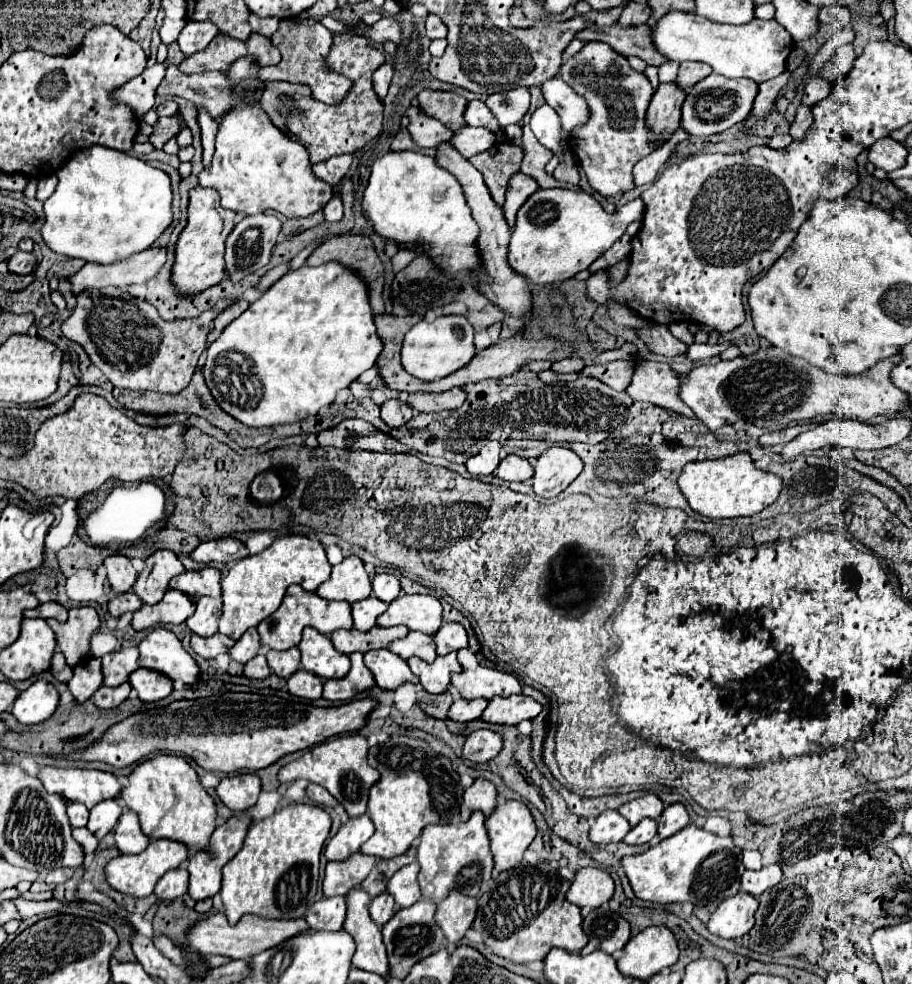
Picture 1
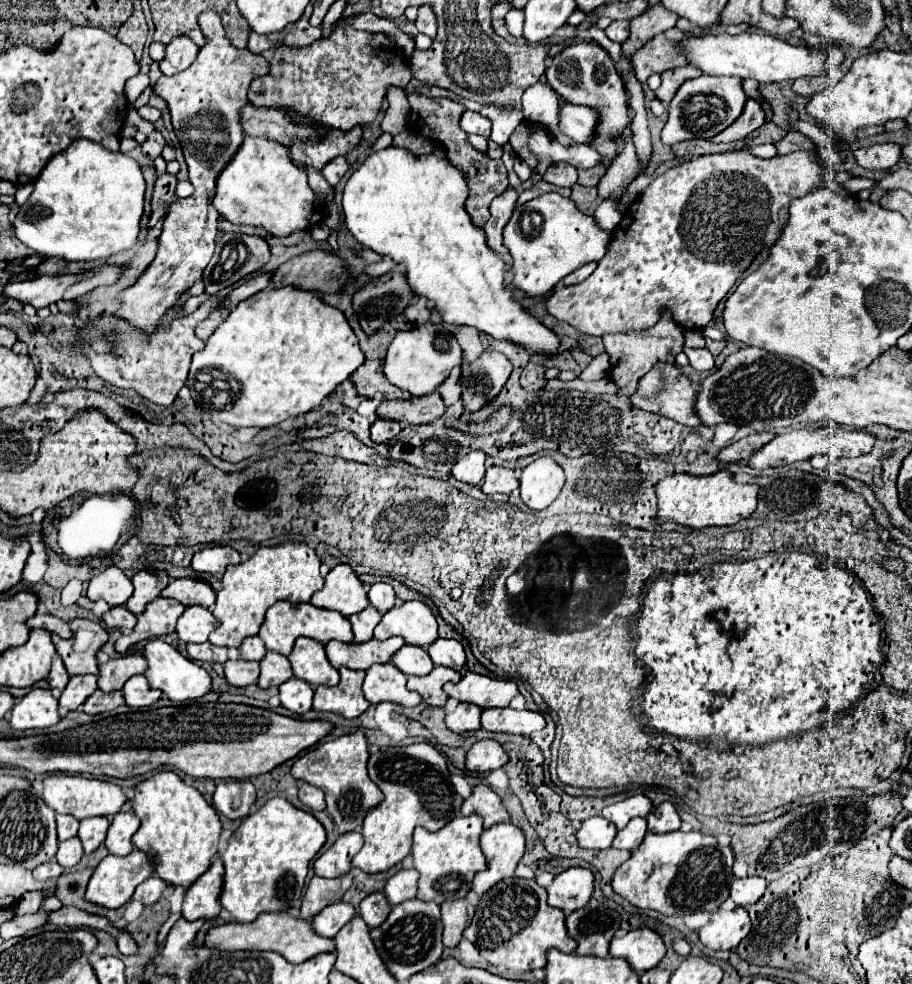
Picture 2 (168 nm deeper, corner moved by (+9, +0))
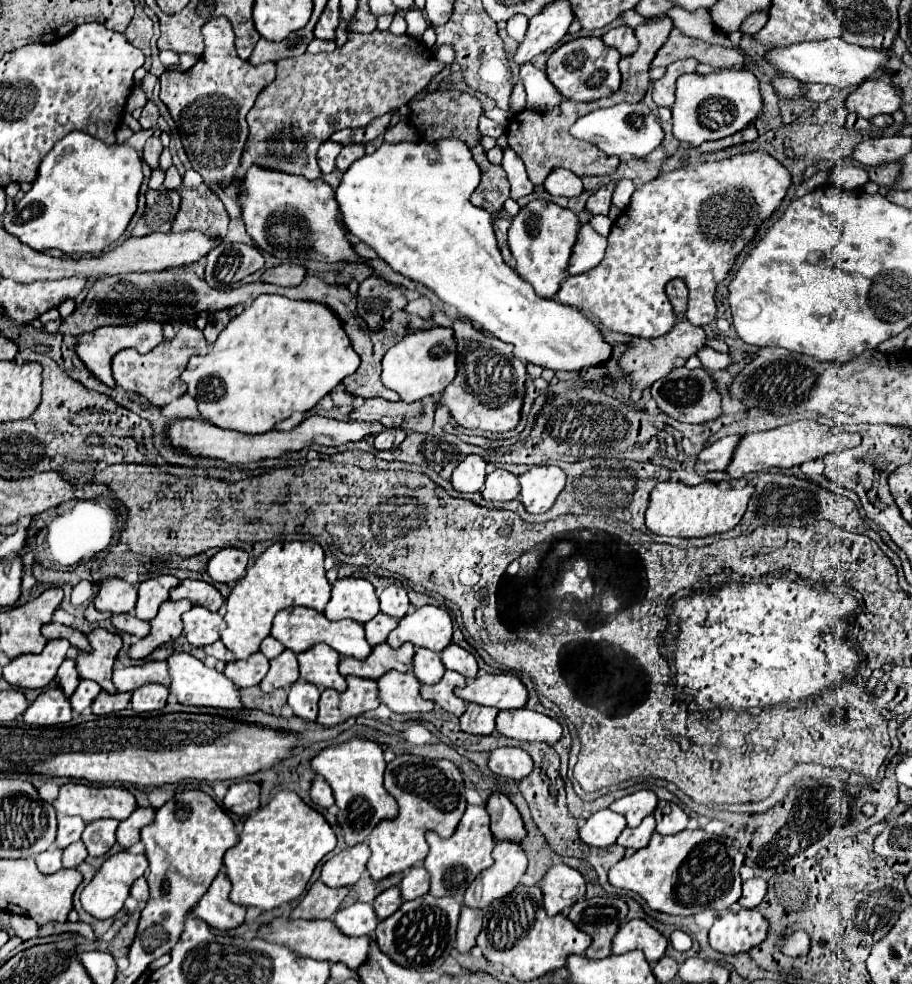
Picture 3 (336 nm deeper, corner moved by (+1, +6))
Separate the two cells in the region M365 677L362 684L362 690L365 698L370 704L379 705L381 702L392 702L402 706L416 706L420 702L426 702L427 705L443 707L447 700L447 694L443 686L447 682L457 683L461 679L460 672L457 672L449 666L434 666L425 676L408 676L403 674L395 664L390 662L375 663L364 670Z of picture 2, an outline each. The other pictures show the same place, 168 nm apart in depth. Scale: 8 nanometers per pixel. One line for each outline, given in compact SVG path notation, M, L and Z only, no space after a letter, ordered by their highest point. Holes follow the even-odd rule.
M390 662L386 663L375 663L364 670L365 677L362 684L362 690L365 698L369 700L370 704L379 705L381 702L392 702L396 705L402 706L416 706L422 701L418 692L409 690L406 684L408 681L408 675L403 674L395 664Z
M434 666L425 676L408 676L406 686L409 690L418 692L422 702L430 707L443 707L448 698L443 686L447 682L457 683L461 678L460 672L449 666Z

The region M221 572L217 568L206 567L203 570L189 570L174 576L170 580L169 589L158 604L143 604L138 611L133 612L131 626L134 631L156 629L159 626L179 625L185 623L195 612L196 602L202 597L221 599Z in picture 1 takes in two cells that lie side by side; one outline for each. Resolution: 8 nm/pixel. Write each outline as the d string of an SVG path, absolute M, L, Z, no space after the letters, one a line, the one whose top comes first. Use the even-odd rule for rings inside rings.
M212 567L185 571L170 580L169 589L183 592L195 602L202 597L221 599L221 575L220 570Z
M168 589L158 604L143 604L133 612L131 626L134 631L156 629L159 626L179 625L194 614L196 602L183 592Z

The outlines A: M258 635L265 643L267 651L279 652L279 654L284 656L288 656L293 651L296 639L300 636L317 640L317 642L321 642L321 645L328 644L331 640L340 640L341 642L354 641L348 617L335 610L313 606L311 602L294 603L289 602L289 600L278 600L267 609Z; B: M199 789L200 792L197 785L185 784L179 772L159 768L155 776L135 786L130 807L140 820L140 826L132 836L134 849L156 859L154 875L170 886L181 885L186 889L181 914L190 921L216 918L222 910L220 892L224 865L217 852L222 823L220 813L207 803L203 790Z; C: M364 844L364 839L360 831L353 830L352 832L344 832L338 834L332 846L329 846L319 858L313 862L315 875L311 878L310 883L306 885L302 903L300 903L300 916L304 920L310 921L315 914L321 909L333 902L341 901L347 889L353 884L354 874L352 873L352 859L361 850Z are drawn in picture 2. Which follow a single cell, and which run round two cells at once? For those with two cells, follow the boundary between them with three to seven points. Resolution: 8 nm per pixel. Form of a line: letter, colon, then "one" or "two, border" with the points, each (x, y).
A: one
B: two, border (218, 854), (203, 872), (187, 889)
C: two, border (351, 871), (347, 871), (337, 877), (315, 875)

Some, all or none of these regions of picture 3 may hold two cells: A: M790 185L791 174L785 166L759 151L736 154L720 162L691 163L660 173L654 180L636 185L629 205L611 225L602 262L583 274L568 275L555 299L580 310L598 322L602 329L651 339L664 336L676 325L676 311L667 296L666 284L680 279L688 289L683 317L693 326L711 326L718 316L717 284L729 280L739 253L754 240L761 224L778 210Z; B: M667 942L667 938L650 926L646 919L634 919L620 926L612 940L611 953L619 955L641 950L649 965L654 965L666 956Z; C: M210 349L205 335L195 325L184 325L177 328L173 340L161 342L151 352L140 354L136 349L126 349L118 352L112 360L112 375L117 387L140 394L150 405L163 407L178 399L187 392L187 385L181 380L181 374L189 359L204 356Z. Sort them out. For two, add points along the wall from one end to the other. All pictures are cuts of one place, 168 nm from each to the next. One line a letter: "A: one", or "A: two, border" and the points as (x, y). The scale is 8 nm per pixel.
A: one
B: one
C: one

